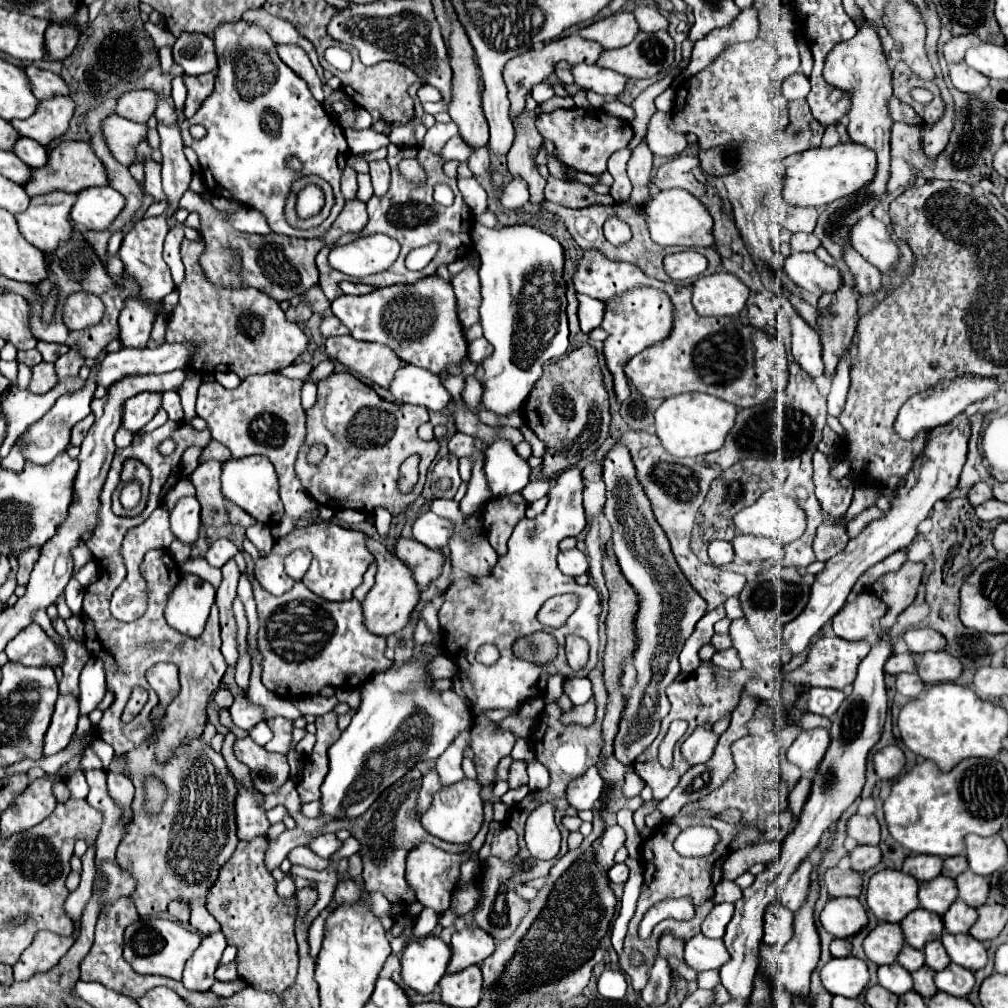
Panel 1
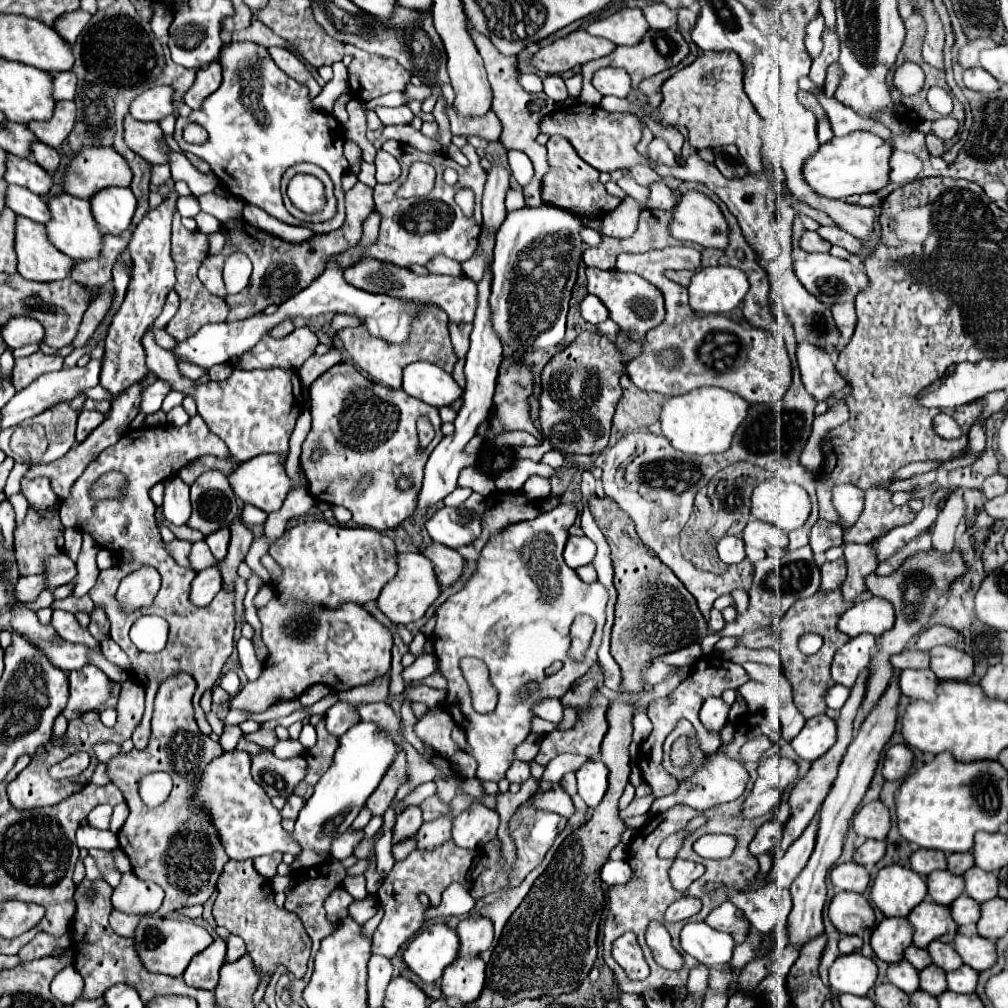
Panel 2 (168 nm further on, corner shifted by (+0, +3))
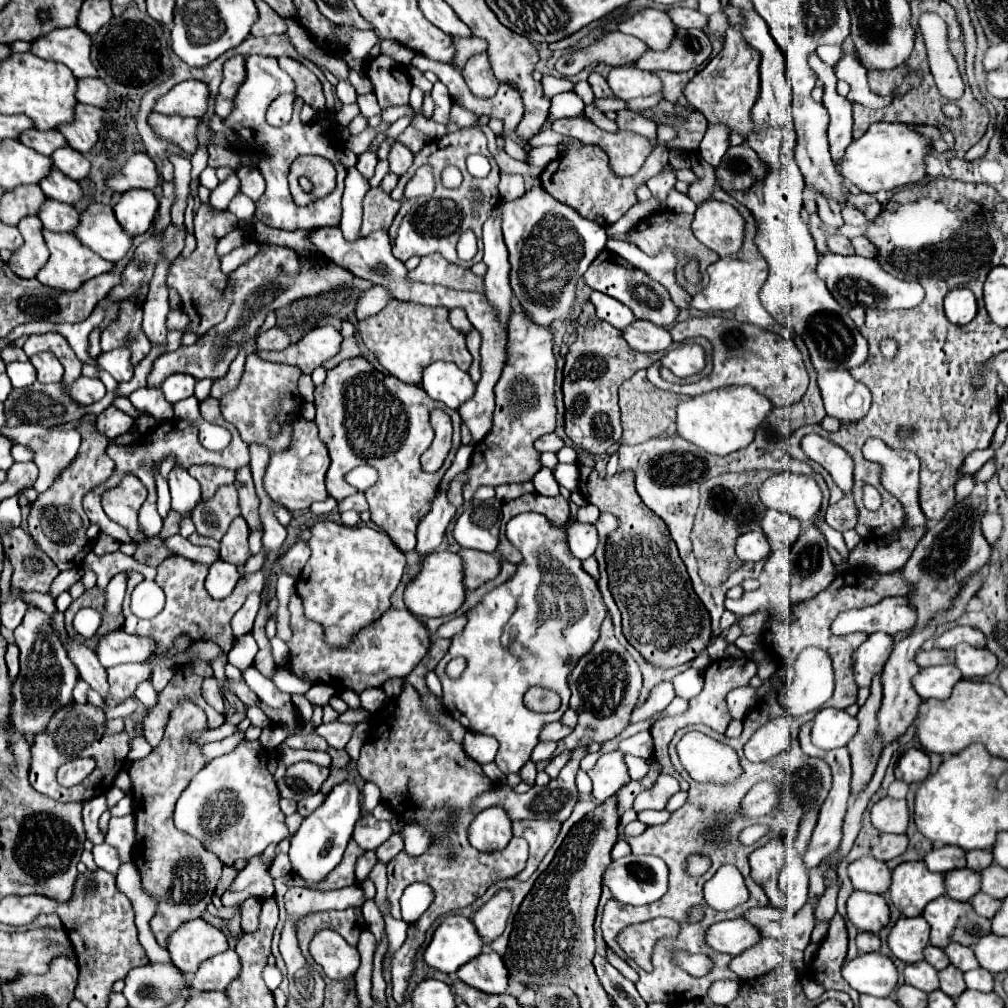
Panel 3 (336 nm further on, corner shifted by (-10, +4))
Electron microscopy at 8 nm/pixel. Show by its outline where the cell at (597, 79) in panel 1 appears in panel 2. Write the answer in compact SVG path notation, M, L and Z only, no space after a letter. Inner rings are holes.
M603 67L595 71L593 75L593 87L601 95L615 95L615 97L627 97L631 93L631 79L625 73L625 69L615 67Z

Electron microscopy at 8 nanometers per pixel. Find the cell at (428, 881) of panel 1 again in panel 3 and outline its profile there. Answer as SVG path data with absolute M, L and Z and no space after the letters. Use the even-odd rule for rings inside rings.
M403 680L401 694L393 700L393 714L387 732L381 736L371 736L363 744L359 760L355 764L363 780L375 782L381 788L381 800L389 802L395 810L399 796L405 796L413 810L413 820L425 826L433 836L433 842L425 854L413 858L401 852L387 866L387 898L391 902L393 918L401 918L397 902L401 898L403 888L407 888L409 884L425 882L433 888L435 894L435 900L425 910L425 914L421 914L417 922L409 924L407 940L393 956L393 998L397 1004L403 1004L405 990L413 974L413 962L417 950L425 942L427 928L437 920L437 916L473 904L477 898L485 894L485 890L493 882L517 876L525 868L529 856L527 842L523 838L513 838L503 852L489 854L475 850L469 844L467 828L475 818L471 808L473 800L479 794L491 790L493 782L483 774L481 764L477 764L463 752L463 744L449 740L449 734L433 722L433 718L423 710L417 690L407 680Z

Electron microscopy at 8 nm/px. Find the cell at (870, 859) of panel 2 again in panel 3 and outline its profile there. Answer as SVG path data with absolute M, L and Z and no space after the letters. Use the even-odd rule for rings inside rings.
M881 834L879 840L873 844L873 858L883 862L897 858L907 850L907 844L907 834Z

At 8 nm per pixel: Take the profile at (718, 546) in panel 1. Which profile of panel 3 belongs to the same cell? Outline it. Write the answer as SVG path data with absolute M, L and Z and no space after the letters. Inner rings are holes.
M747 532L747 534L739 536L739 540L737 540L737 556L743 562L763 560L769 556L769 552L771 552L771 548L769 548L769 542L763 532Z

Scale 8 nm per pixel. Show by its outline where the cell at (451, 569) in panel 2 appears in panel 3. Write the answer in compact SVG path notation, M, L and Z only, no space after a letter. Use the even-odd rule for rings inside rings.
M459 550L463 556L463 572L467 590L477 590L485 582L493 580L501 570L501 560L495 554L479 552L479 550Z

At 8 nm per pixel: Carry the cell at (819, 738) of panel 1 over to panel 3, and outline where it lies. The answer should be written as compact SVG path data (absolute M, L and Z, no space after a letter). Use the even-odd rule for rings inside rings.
M823 708L813 718L813 744L823 750L841 748L855 736L857 726L857 718L849 716L845 710Z

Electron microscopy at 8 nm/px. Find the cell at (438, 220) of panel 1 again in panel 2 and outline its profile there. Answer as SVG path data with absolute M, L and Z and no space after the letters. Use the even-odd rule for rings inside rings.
M399 141L383 143L383 151L391 153L399 161L401 177L389 185L375 185L373 201L375 201L375 211L381 217L381 231L379 231L377 241L363 251L363 255L357 259L357 263L365 261L365 259L377 259L377 261L385 261L385 263L393 263L397 267L409 269L411 265L427 265L435 255L445 255L445 257L455 259L459 263L469 259L473 255L477 243L479 243L477 239L481 233L481 193L483 193L483 185L485 185L485 177L487 177L485 169L479 165L477 151L471 145L467 145L463 149L463 153L471 161L471 165L467 169L457 165L453 159L449 159L445 155L421 153L415 147L399 143ZM415 161L423 161L423 163L429 163L435 167L435 171L437 171L435 187L425 197L399 199L395 193L397 193L399 185L403 183L409 165ZM447 167L453 167L459 173L459 181L455 187L447 187L443 183L443 171ZM459 189L471 189L475 193L475 213L471 217L467 217L453 199Z

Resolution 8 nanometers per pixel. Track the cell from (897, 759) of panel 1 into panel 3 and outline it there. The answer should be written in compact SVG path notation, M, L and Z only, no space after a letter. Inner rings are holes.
M911 748L901 756L901 760L895 768L895 778L903 780L905 784L923 782L927 778L929 770L931 770L931 762L929 762L927 752Z

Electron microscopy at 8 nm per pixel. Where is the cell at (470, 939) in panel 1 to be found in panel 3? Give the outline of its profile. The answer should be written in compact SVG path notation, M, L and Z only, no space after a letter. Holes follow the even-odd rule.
M499 890L489 902L485 902L473 916L473 922L483 938L485 944L491 944L497 936L503 934L507 916L511 912L513 892L511 890Z

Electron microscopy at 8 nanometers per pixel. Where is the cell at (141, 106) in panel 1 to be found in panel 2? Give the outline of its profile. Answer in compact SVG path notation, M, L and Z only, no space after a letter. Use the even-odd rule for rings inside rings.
M151 87L131 103L129 113L137 121L159 121L175 111L171 95L173 89L169 87Z

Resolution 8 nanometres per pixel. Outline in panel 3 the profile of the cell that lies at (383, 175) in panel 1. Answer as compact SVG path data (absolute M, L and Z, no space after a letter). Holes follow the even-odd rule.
M393 142L391 152L389 152L389 164L391 164L391 172L401 176L413 164L413 152L401 142Z

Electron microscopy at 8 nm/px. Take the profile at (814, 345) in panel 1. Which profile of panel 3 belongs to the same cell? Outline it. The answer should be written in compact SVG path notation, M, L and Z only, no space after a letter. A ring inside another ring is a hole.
M847 370L819 372L819 388L825 404L825 412L837 418L841 424L861 420L871 406L871 392L865 384L859 384Z

